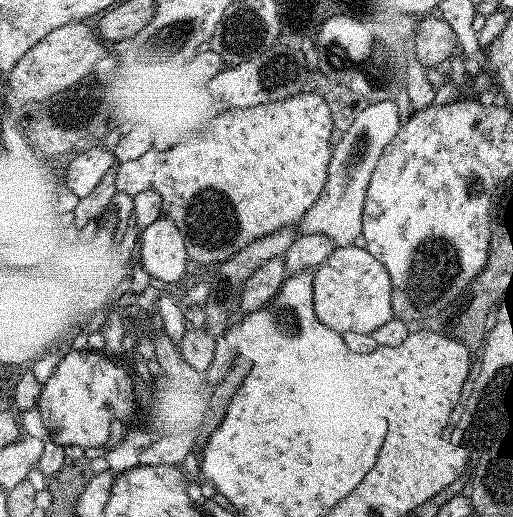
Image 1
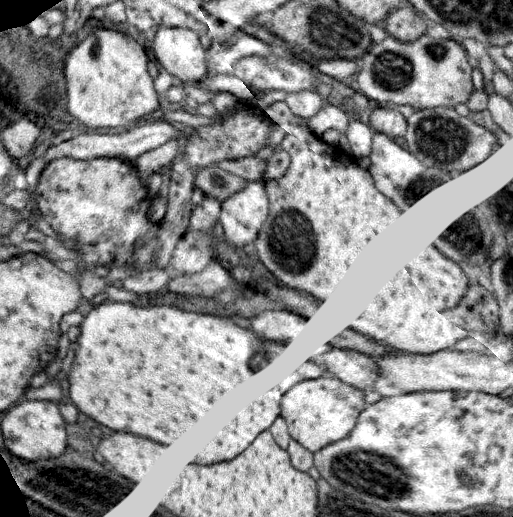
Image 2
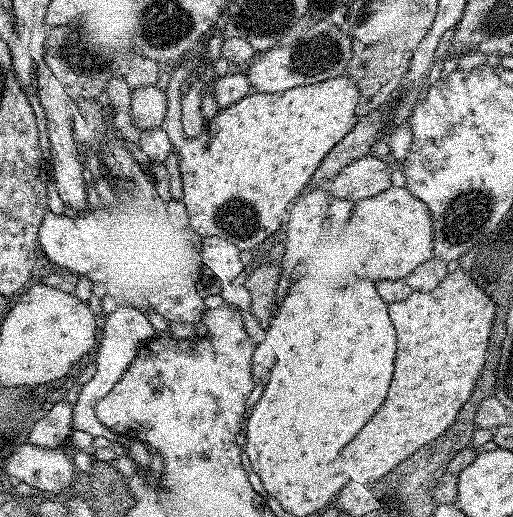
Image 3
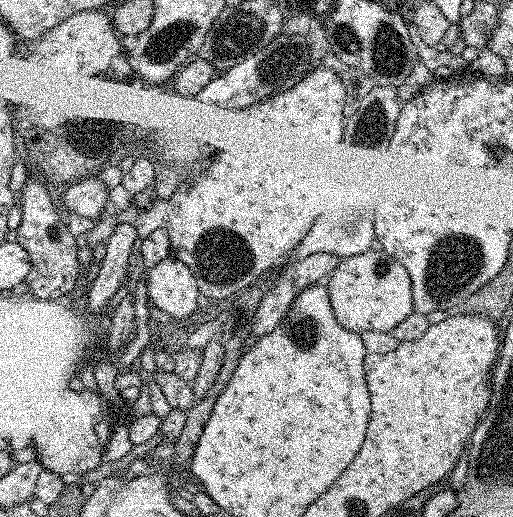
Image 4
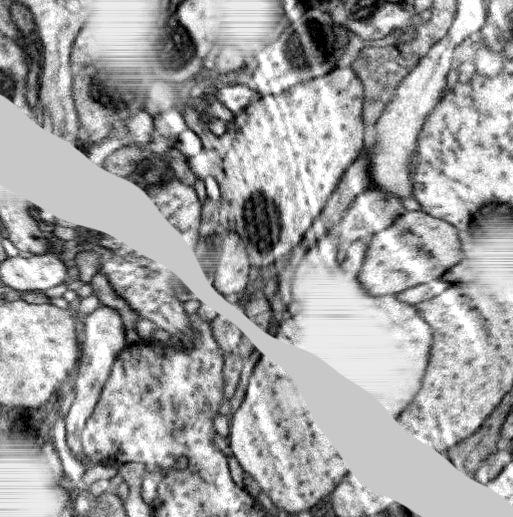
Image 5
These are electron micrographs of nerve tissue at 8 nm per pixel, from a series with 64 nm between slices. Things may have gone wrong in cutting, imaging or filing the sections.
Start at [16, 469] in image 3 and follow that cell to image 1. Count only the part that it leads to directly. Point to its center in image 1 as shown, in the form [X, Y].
[12, 466]

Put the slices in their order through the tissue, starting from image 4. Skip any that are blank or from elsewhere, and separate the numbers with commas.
4, 1, 2, 5, 3

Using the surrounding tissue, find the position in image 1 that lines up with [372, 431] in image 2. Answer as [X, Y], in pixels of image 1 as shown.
[393, 253]

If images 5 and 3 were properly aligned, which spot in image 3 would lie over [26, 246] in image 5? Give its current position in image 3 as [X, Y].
[70, 198]

